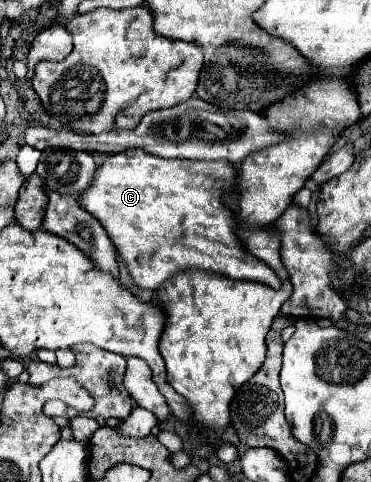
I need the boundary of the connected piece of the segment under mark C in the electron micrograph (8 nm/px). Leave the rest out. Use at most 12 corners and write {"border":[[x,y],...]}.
{"border":[[107,157],[77,201],[139,289],[187,269],[277,289],[221,203],[227,161]]}

